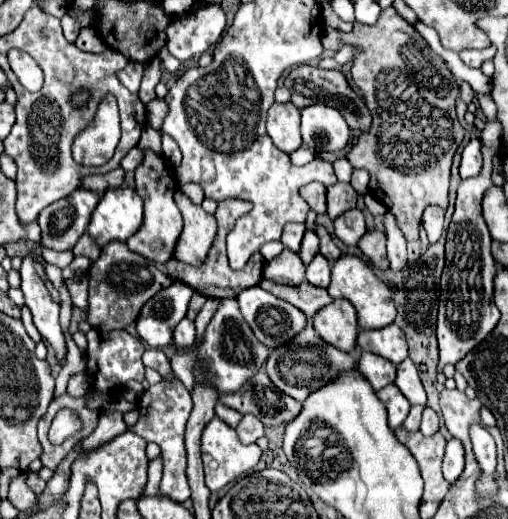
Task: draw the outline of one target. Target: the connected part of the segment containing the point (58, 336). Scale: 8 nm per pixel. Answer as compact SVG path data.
M28 252L22 258L22 268L20 268L20 276L22 276L22 292L26 298L26 306L30 308L32 316L34 316L34 326L38 328L38 332L42 334L42 338L46 338L54 352L56 358L60 362L64 362L64 354L66 354L66 344L64 344L64 334L60 328L60 304L56 304L44 282L40 280L40 276L36 274L36 254Z

